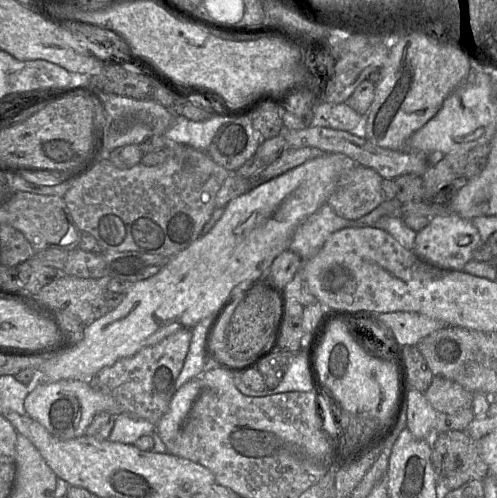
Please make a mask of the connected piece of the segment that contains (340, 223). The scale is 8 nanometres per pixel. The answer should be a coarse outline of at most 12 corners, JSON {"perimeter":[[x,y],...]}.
{"perimeter":[[325,204],[296,227],[289,249],[306,261],[350,227]]}

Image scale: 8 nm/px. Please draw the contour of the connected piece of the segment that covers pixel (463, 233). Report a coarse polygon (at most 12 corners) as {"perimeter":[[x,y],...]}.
{"perimeter":[[437,214],[416,233],[413,253],[462,271],[480,243],[471,220]]}

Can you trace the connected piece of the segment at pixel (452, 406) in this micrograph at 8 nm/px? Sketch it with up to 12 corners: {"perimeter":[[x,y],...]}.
{"perimeter":[[433,377],[424,395],[435,411],[471,408],[460,384]]}

